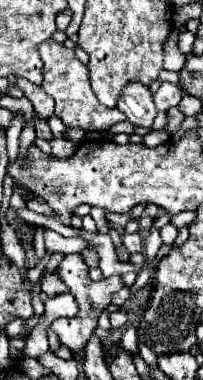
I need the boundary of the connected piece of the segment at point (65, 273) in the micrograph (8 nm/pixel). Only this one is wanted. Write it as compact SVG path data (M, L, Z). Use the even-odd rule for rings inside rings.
M67 254L67 256L63 258L63 262L57 266L57 274L59 274L59 278L69 286L69 292L75 296L75 300L77 300L77 304L79 304L79 312L77 312L75 316L71 316L71 318L59 318L59 320L55 320L55 322L51 324L51 328L53 328L55 334L59 336L61 344L65 344L65 346L67 346L69 350L73 350L73 354L77 356L77 354L83 350L83 346L87 344L87 340L91 338L91 334L95 332L99 314L111 304L113 292L121 290L121 288L123 288L123 282L121 282L120 275L113 275L98 282L89 280L89 268L87 268L87 264L83 262L81 254Z

